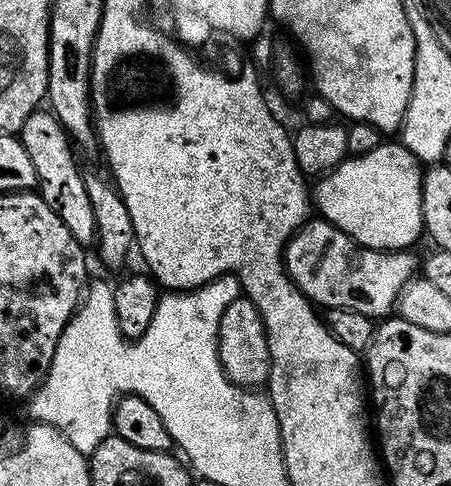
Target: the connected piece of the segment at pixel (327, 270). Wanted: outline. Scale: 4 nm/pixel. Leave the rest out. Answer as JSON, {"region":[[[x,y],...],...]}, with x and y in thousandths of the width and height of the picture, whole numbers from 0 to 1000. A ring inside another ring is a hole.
{"region":[[[712,449],[681,451],[652,479],[652,488],[634,500],[630,541],[643,578],[681,609],[690,626],[707,636],[741,634],[823,654],[856,654],[876,640],[885,609],[900,586],[920,574],[918,558],[931,551],[914,521],[898,514],[834,519],[805,510]]]}

